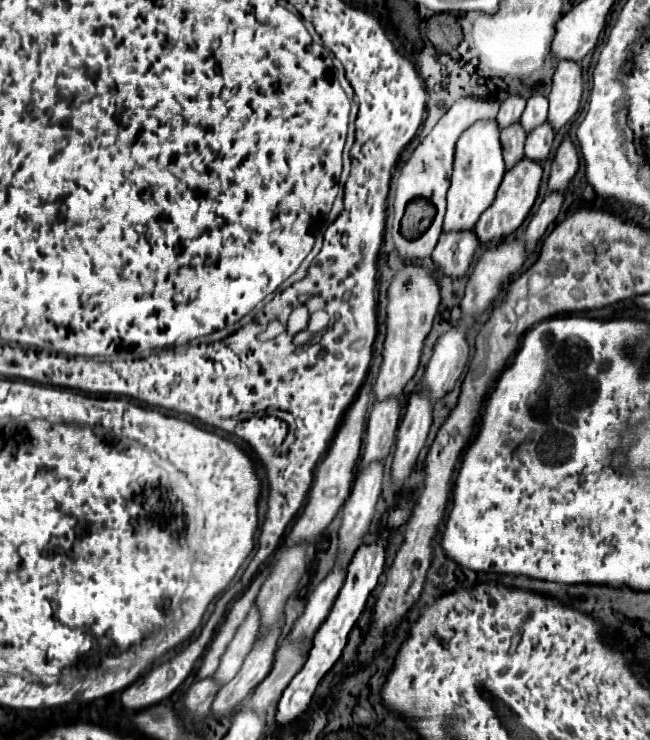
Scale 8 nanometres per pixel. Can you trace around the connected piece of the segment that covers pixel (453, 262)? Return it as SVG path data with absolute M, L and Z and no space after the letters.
M474 230L442 232L438 238L438 244L432 252L432 258L442 268L444 274L458 278L470 270L470 264L474 260L478 246L480 246L480 242L478 242Z

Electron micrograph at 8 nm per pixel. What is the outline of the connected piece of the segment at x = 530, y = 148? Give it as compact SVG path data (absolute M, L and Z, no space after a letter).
M550 122L540 124L526 138L526 156L536 162L544 162L552 148L552 142L554 142L554 130L550 128Z

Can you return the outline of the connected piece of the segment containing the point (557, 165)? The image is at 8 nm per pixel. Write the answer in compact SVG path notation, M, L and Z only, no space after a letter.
M566 134L554 156L554 162L552 162L548 190L566 190L566 186L572 180L572 176L576 174L576 170L578 170L578 150L576 150L574 142L570 140L570 136Z

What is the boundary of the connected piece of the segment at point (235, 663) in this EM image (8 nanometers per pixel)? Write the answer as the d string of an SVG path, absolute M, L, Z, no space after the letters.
M254 604L254 608L248 612L246 620L240 624L234 640L228 644L226 654L222 656L220 666L214 674L214 678L220 684L226 684L228 680L232 680L236 676L236 672L240 670L240 666L244 662L244 656L250 652L250 648L258 636L258 630L260 630L260 608Z

